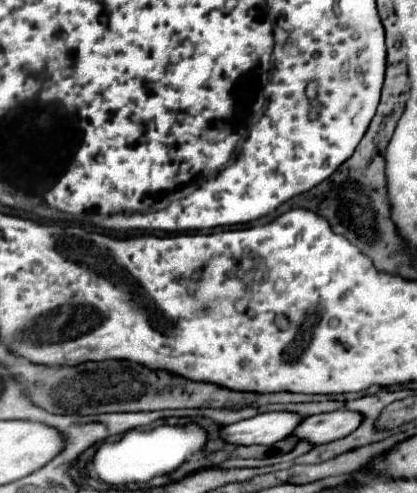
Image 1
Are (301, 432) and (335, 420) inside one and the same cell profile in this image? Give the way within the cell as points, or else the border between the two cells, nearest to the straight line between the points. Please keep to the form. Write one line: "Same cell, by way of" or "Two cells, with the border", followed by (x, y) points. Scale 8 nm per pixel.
Same cell, by way of (314, 430)

